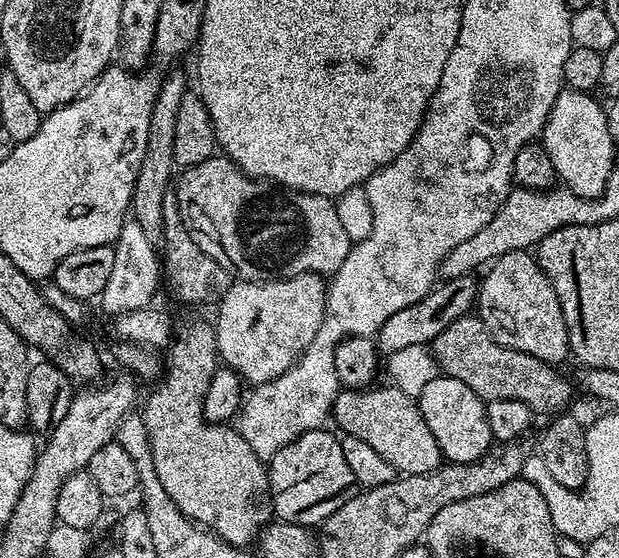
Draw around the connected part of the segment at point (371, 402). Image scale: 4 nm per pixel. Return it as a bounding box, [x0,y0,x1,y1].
[331,384,443,474]

